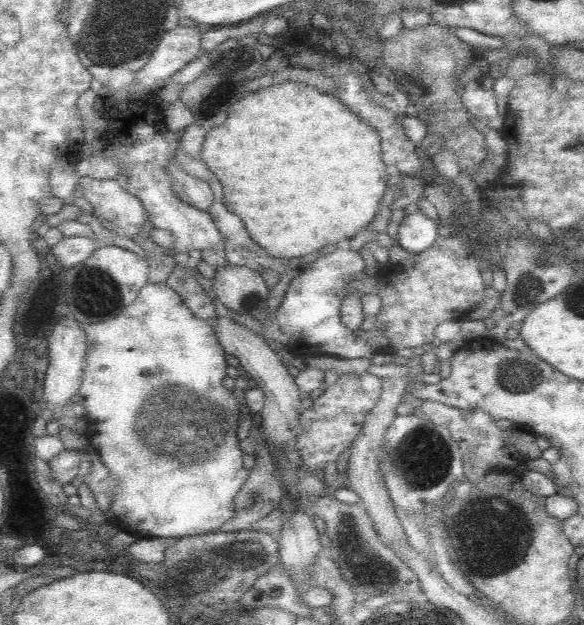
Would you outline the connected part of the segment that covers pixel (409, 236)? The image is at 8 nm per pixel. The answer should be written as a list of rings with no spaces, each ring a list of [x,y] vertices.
[[[422,211],[405,215],[398,227],[398,245],[410,253],[420,254],[434,245],[437,229],[437,220]]]

